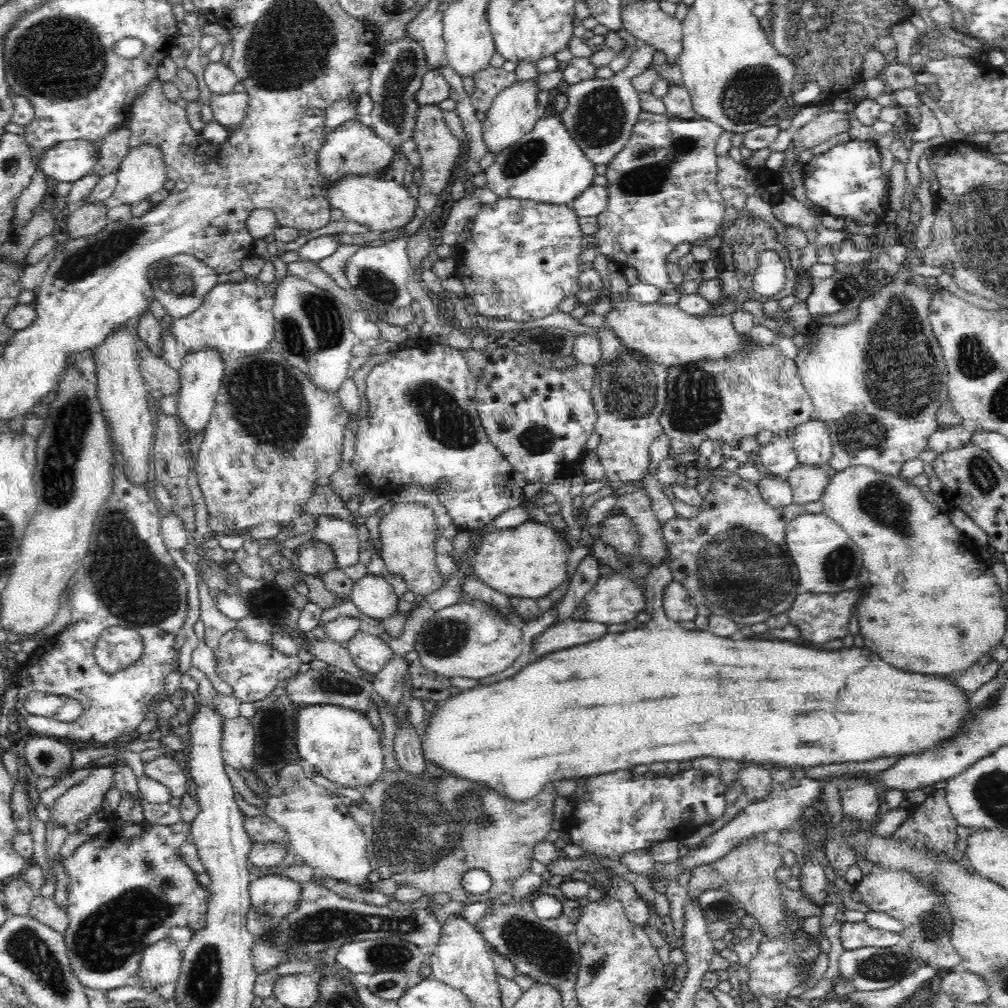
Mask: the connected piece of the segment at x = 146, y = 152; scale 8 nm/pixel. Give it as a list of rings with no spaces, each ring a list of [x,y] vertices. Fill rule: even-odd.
[[[138,148],[130,151],[127,158],[120,163],[117,170],[117,185],[110,201],[113,204],[138,204],[148,199],[166,182],[164,161],[158,148]]]

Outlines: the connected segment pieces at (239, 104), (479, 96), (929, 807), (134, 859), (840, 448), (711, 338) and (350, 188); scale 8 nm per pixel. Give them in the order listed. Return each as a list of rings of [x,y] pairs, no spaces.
[[[211,91],[208,98],[209,106],[213,110],[213,118],[220,124],[236,124],[244,116],[248,95],[245,92],[214,93]]]
[[[488,62],[478,69],[471,77],[474,79],[474,90],[470,94],[472,106],[476,112],[487,112],[492,106],[492,100],[501,89],[507,88],[517,80],[515,72],[506,72],[502,68],[494,68]]]
[[[945,789],[935,790],[918,805],[915,815],[908,819],[898,830],[899,836],[915,837],[938,852],[954,856],[965,868],[971,868],[964,852],[956,849],[956,822],[945,797]]]
[[[144,820],[123,827],[117,821],[107,825],[86,844],[79,846],[70,856],[61,858],[62,868],[68,876],[68,926],[64,942],[74,975],[91,990],[107,992],[133,983],[139,970],[143,952],[153,944],[168,938],[170,928],[189,925],[200,928],[204,920],[204,887],[196,881],[196,872],[176,855],[176,848],[187,840],[189,825],[178,822],[174,826],[160,827]]]
[[[901,279],[892,280],[880,288],[872,288],[869,296],[864,297],[864,300],[858,306],[858,316],[846,324],[833,326],[832,324],[815,324],[811,323],[809,333],[806,334],[806,340],[802,348],[799,348],[799,353],[795,358],[796,368],[800,373],[800,380],[804,385],[804,390],[808,393],[812,401],[812,418],[824,422],[828,427],[830,438],[832,439],[833,455],[829,460],[829,464],[840,471],[851,466],[861,466],[872,469],[881,475],[887,477],[898,477],[902,466],[919,456],[920,452],[925,450],[926,440],[940,426],[936,424],[936,410],[942,402],[946,401],[948,387],[946,386],[947,366],[939,340],[934,334],[929,314],[931,311],[931,302],[934,294],[930,292],[927,285],[909,284]]]
[[[609,294],[616,307],[606,314],[606,323],[615,329],[624,344],[632,350],[645,354],[651,362],[668,369],[688,367],[696,363],[743,362],[750,359],[760,347],[777,346],[777,337],[771,344],[755,343],[750,337],[738,334],[732,328],[730,315],[693,317],[684,314],[675,305],[639,303],[633,297],[615,297]]]
[[[356,177],[356,178],[344,178],[344,180],[333,185],[334,190],[330,192],[330,204],[341,212],[343,212],[344,220],[356,222],[356,224],[362,224],[370,230],[376,232],[392,232],[396,230],[399,237],[404,236],[408,232],[408,224],[416,218],[416,210],[418,210],[419,201],[412,197],[410,190],[403,185],[398,184],[395,181],[387,181],[384,179],[372,179],[372,177]]]

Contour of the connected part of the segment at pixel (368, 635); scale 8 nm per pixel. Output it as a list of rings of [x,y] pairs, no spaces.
[[[364,627],[357,630],[347,642],[344,643],[354,662],[366,672],[377,672],[394,657],[389,643],[375,631]]]

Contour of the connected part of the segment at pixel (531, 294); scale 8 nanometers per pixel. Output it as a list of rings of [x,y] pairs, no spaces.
[[[498,199],[498,202],[493,205],[487,205],[482,208],[475,216],[473,227],[471,229],[470,238],[464,241],[458,247],[458,253],[456,254],[456,272],[455,277],[459,278],[464,287],[466,288],[467,296],[470,296],[475,304],[479,314],[484,316],[490,316],[490,318],[496,320],[512,320],[512,322],[530,322],[530,320],[536,320],[537,318],[544,318],[548,314],[552,314],[560,303],[560,300],[565,296],[570,296],[577,291],[578,276],[581,268],[579,254],[581,252],[581,237],[582,231],[580,225],[578,225],[578,217],[576,213],[569,206],[554,207],[550,204],[538,204],[532,201],[523,201],[520,199]]]

